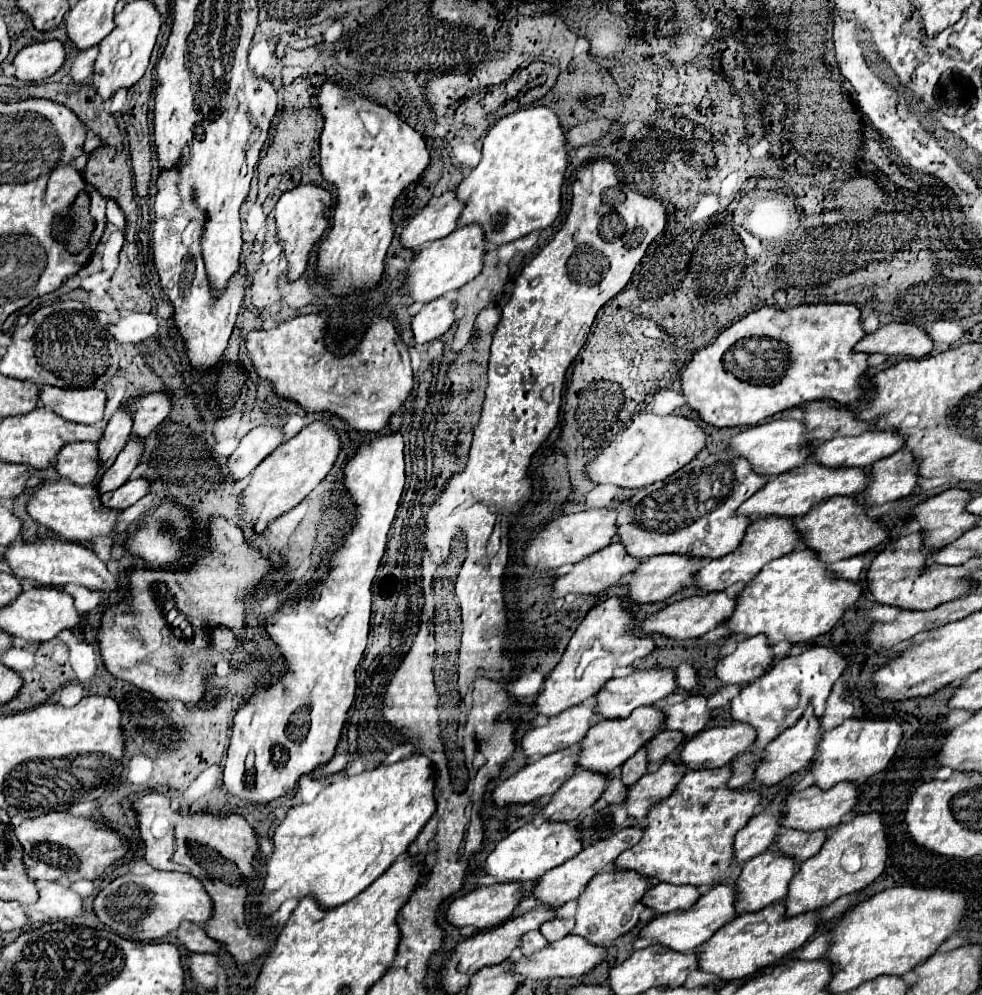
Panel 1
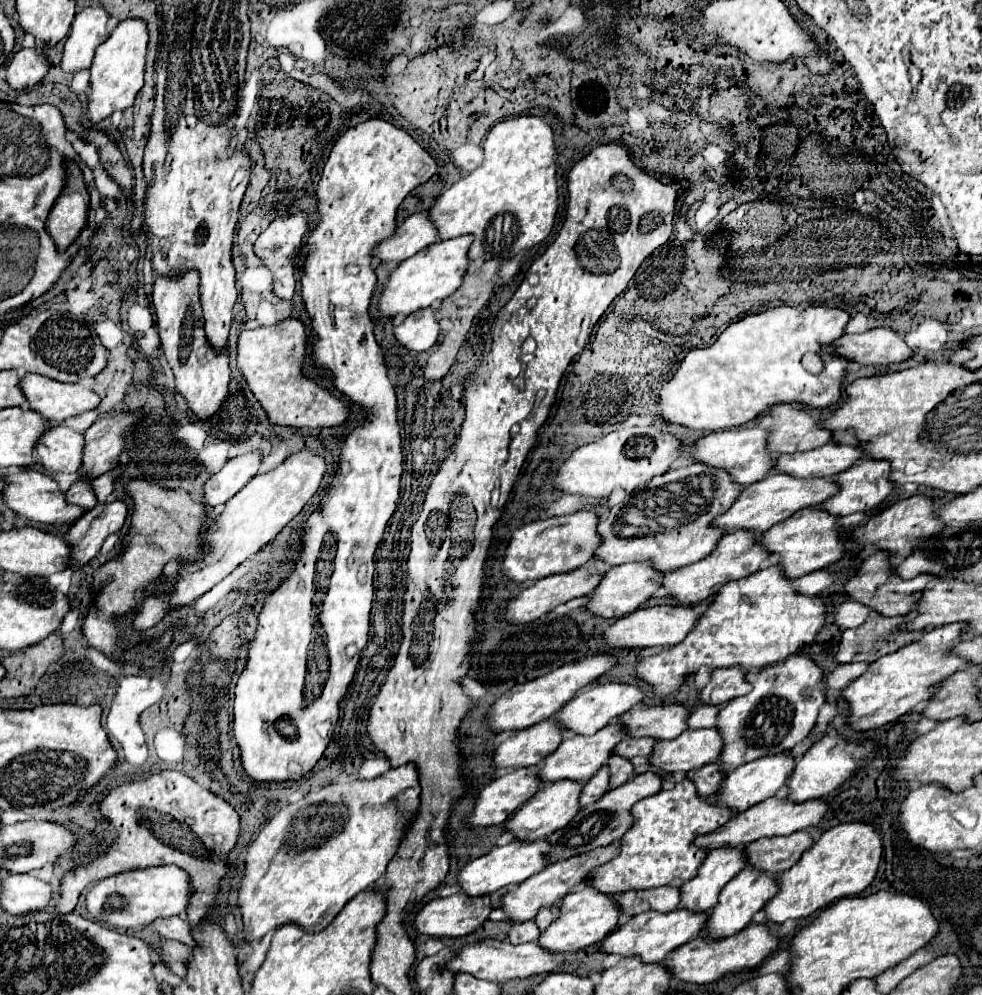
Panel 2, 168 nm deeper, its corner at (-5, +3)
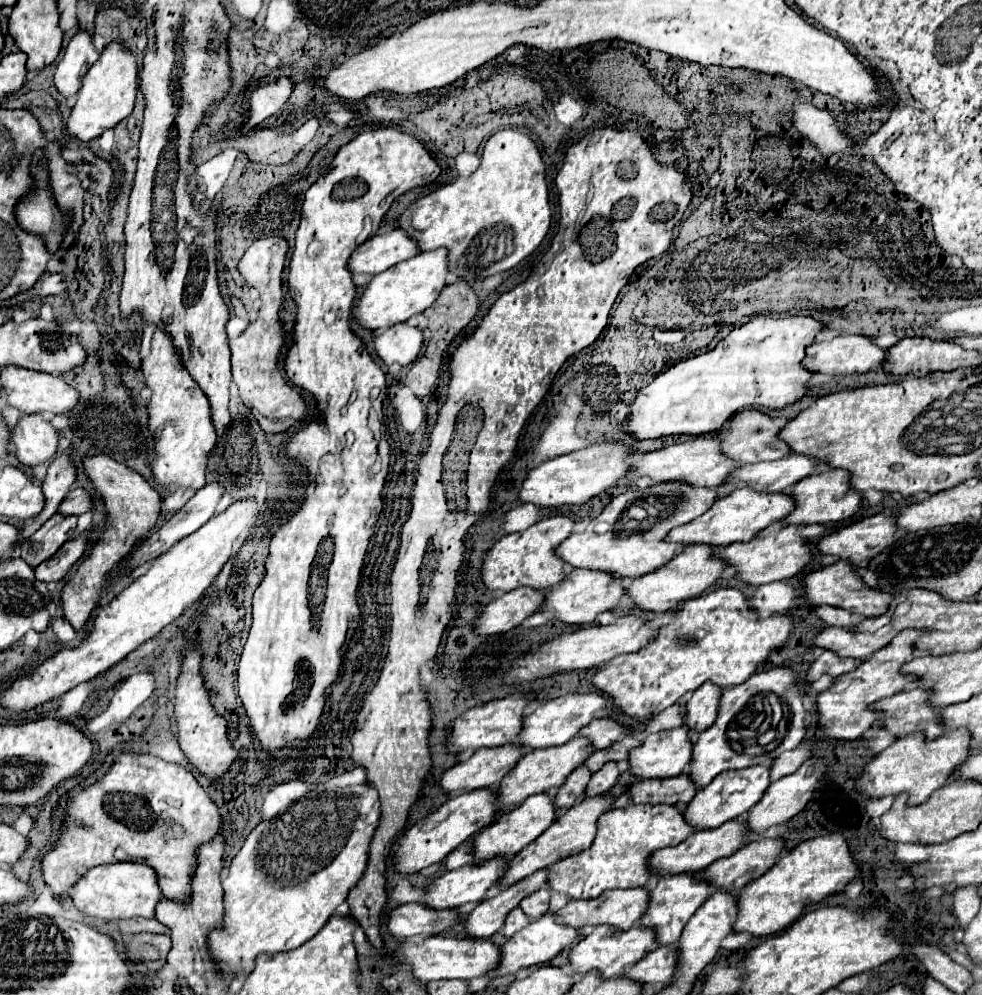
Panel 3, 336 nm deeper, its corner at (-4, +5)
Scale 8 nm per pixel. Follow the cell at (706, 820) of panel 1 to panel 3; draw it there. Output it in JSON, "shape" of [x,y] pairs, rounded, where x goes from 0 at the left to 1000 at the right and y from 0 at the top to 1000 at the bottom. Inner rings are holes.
{"shape":[[[633,809],[613,817],[605,847],[578,863],[558,871],[558,889],[582,904],[609,902],[619,893],[656,891],[666,879],[660,873],[662,857],[680,849],[690,849],[707,833],[699,829],[690,809]]]}

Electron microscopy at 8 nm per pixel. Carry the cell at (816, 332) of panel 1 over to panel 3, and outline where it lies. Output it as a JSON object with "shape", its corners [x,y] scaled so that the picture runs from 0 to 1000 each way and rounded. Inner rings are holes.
{"shape":[[[770,317],[760,327],[747,329],[739,341],[735,341],[725,353],[713,355],[711,359],[692,363],[684,367],[680,373],[672,375],[662,387],[654,389],[642,407],[642,415],[637,419],[637,427],[633,433],[642,437],[646,443],[670,441],[678,437],[713,437],[731,433],[749,413],[760,409],[780,409],[794,411],[798,407],[807,407],[815,399],[823,395],[819,385],[827,379],[825,373],[817,369],[819,351],[829,343],[829,339],[837,333],[837,325],[827,319],[782,319]]]}

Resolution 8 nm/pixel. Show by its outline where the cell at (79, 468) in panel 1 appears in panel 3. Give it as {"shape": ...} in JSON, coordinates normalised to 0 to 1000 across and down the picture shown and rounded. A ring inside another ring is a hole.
{"shape":[[[24,417],[10,429],[14,457],[24,467],[41,467],[59,453],[59,433],[41,417]]]}

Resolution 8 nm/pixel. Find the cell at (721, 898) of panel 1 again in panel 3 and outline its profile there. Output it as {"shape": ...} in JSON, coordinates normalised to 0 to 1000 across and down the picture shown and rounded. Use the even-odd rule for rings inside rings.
{"shape":[[[619,930],[607,932],[599,942],[591,944],[578,958],[578,966],[587,978],[599,978],[607,974],[613,984],[623,984],[633,980],[637,974],[642,974],[648,966],[652,966],[660,956],[668,952],[666,936],[664,934],[654,934],[654,932],[644,932],[640,936],[627,936],[621,934]]]}

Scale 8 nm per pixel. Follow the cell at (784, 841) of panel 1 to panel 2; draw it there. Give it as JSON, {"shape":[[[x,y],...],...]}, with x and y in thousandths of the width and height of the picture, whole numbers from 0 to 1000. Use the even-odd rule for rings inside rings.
{"shape":[[[812,835],[799,841],[791,839],[783,843],[773,843],[761,849],[763,869],[783,875],[785,879],[793,879],[805,873],[828,847],[830,845],[822,835]]]}

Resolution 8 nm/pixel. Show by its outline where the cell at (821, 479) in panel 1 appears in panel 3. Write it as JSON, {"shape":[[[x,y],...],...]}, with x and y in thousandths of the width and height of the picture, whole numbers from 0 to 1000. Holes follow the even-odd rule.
{"shape":[[[749,491],[737,502],[729,502],[729,506],[711,522],[686,530],[678,544],[692,546],[692,548],[743,548],[745,544],[764,544],[770,536],[778,534],[784,526],[798,522],[809,512],[807,499],[800,495],[772,495],[768,491]]]}

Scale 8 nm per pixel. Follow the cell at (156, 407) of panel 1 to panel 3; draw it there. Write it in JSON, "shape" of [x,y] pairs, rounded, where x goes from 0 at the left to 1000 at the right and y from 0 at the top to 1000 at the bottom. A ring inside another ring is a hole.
{"shape":[[[65,451],[59,457],[59,461],[51,467],[49,477],[43,485],[43,495],[45,495],[47,508],[45,508],[43,516],[39,520],[35,520],[35,526],[24,528],[20,532],[22,542],[29,542],[35,534],[41,532],[43,526],[47,526],[47,522],[51,522],[57,516],[59,508],[63,506],[63,502],[71,493],[71,487],[75,485],[75,481],[77,481],[77,467],[75,467],[75,461],[73,461],[73,451]]]}

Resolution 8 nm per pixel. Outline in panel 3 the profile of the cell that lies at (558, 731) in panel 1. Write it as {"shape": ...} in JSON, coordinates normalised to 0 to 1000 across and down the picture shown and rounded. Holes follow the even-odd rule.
{"shape":[[[517,747],[505,753],[487,753],[473,767],[464,767],[446,781],[446,789],[454,799],[466,795],[483,795],[503,791],[511,785],[515,777],[523,773],[527,763],[534,759],[534,753]]]}

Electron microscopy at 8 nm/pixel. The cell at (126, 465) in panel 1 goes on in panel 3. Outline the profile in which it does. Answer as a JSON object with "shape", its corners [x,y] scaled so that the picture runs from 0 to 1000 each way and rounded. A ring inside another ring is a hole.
{"shape":[[[77,489],[75,493],[71,493],[65,499],[65,504],[61,506],[61,510],[59,510],[59,514],[63,514],[67,520],[69,518],[77,518],[79,520],[79,518],[84,518],[84,516],[88,516],[92,512],[94,512],[94,502],[92,502],[90,493],[81,491],[81,489]]]}

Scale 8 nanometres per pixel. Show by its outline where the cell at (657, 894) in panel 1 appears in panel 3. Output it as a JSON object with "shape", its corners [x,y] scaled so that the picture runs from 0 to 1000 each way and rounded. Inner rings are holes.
{"shape":[[[625,893],[621,897],[613,897],[607,904],[587,906],[580,904],[576,912],[564,916],[564,922],[570,930],[580,930],[585,934],[591,934],[595,930],[621,930],[625,934],[637,936],[642,934],[658,916],[660,912],[660,895],[658,893]]]}

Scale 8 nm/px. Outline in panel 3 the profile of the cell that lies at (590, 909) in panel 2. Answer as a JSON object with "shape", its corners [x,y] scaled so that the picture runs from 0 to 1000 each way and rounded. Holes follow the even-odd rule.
{"shape":[[[560,918],[552,920],[550,924],[542,926],[540,930],[536,930],[536,934],[523,938],[521,944],[517,944],[513,950],[511,950],[511,970],[507,972],[507,978],[497,978],[495,982],[497,984],[505,984],[505,982],[511,982],[511,980],[519,980],[519,978],[525,978],[527,974],[532,972],[540,972],[540,970],[548,970],[548,968],[556,968],[560,964],[564,964],[574,952],[582,950],[589,942],[589,934],[582,934],[582,932],[572,932],[564,926],[564,922]]]}

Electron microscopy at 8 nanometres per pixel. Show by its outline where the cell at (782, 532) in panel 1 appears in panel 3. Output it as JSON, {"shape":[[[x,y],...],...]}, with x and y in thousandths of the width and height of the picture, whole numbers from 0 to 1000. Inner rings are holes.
{"shape":[[[721,548],[697,550],[672,572],[640,584],[637,600],[642,600],[646,610],[650,610],[654,614],[684,614],[684,612],[688,612],[690,606],[717,596],[735,578],[739,568],[735,564],[729,564],[725,558],[727,558],[727,552]]]}

